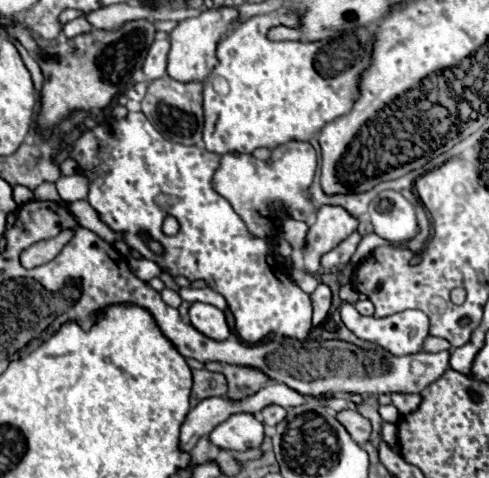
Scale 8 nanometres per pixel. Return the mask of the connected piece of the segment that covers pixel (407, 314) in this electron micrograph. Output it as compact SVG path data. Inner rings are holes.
M342 302L340 306L340 316L342 322L362 340L376 344L378 348L394 354L394 356L406 356L406 354L416 354L422 346L422 340L428 336L428 316L420 310L404 310L386 318L374 318L374 316L362 316L356 312L356 308L348 302Z

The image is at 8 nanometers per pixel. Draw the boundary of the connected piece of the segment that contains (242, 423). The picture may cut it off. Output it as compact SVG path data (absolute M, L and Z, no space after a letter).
M232 414L210 432L210 442L222 450L258 448L264 440L264 424L248 414Z

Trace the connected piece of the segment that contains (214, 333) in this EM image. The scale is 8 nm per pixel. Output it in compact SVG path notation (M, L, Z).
M194 302L188 310L188 316L190 316L190 324L212 340L226 340L230 336L224 312L212 304Z

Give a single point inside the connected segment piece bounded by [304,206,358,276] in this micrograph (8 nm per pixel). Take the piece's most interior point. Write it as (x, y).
(333, 224)

